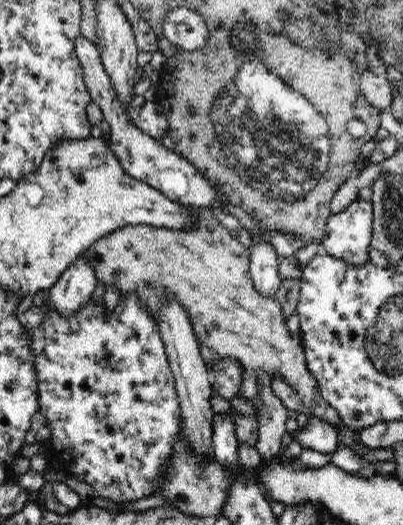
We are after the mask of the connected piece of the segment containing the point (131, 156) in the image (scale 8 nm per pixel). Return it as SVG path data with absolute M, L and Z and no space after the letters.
M79 33L74 39L74 46L87 89L91 92L95 103L99 105L107 124L111 126L110 148L120 161L123 171L127 175L153 186L175 201L191 203L191 205L201 208L221 207L227 213L221 204L221 201L226 198L225 195L215 189L189 160L182 158L173 149L165 148L161 141L145 135L137 129L136 122L132 123L127 118L122 105L119 104L114 91L112 91L110 79L108 79L107 72L104 71L100 51L96 44Z

